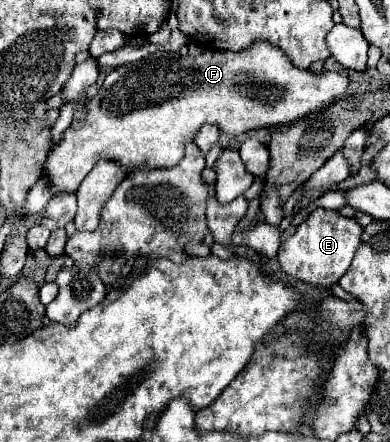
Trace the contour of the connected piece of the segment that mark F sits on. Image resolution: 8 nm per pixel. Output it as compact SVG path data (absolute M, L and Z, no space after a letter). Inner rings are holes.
M255 40L241 52L207 50L195 58L179 54L145 58L119 66L105 76L99 94L89 98L85 104L85 120L73 122L63 132L59 144L49 150L43 164L43 176L49 180L51 194L65 194L77 192L83 178L101 158L117 162L121 168L125 168L125 172L145 168L171 168L183 158L185 144L195 140L195 134L203 124L215 124L219 130L231 136L255 128L283 126L307 116L309 112L337 102L345 94L347 86L349 78L343 72L315 74L311 70L297 70L285 52L281 52L277 46L269 46L265 40Z

